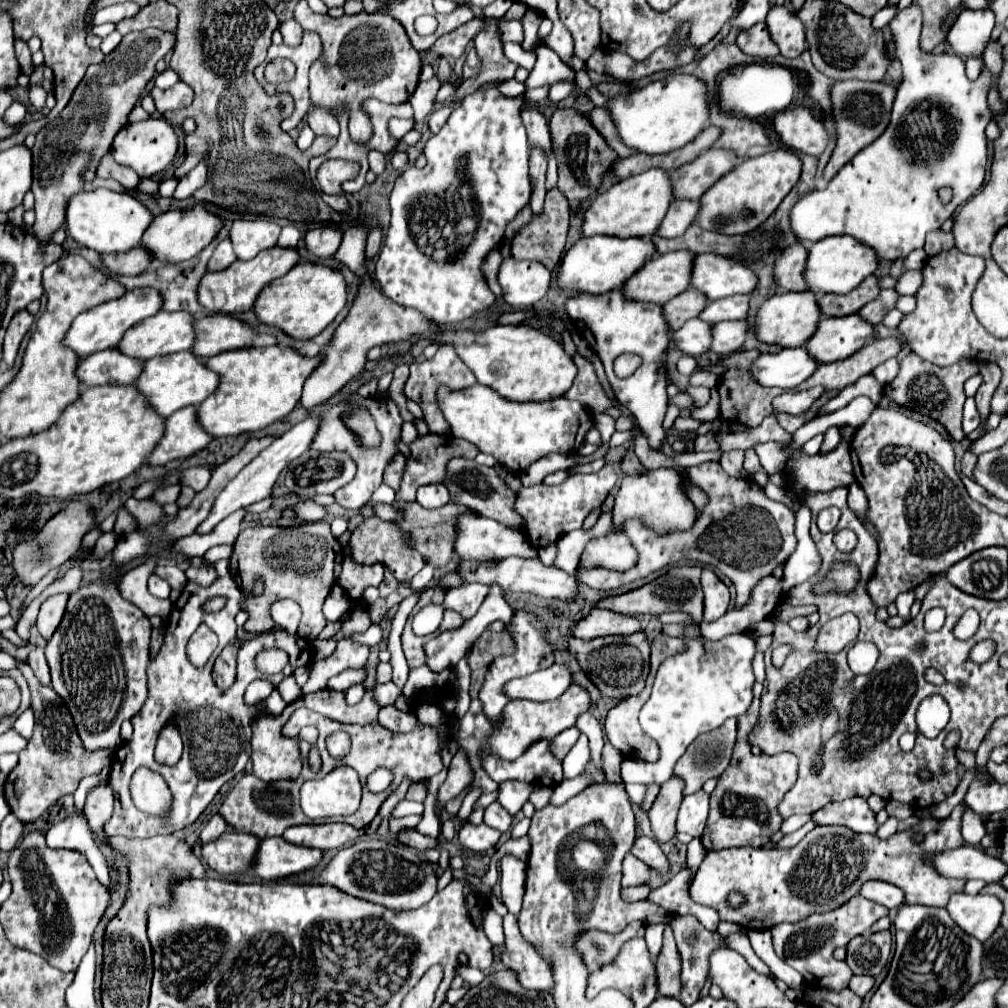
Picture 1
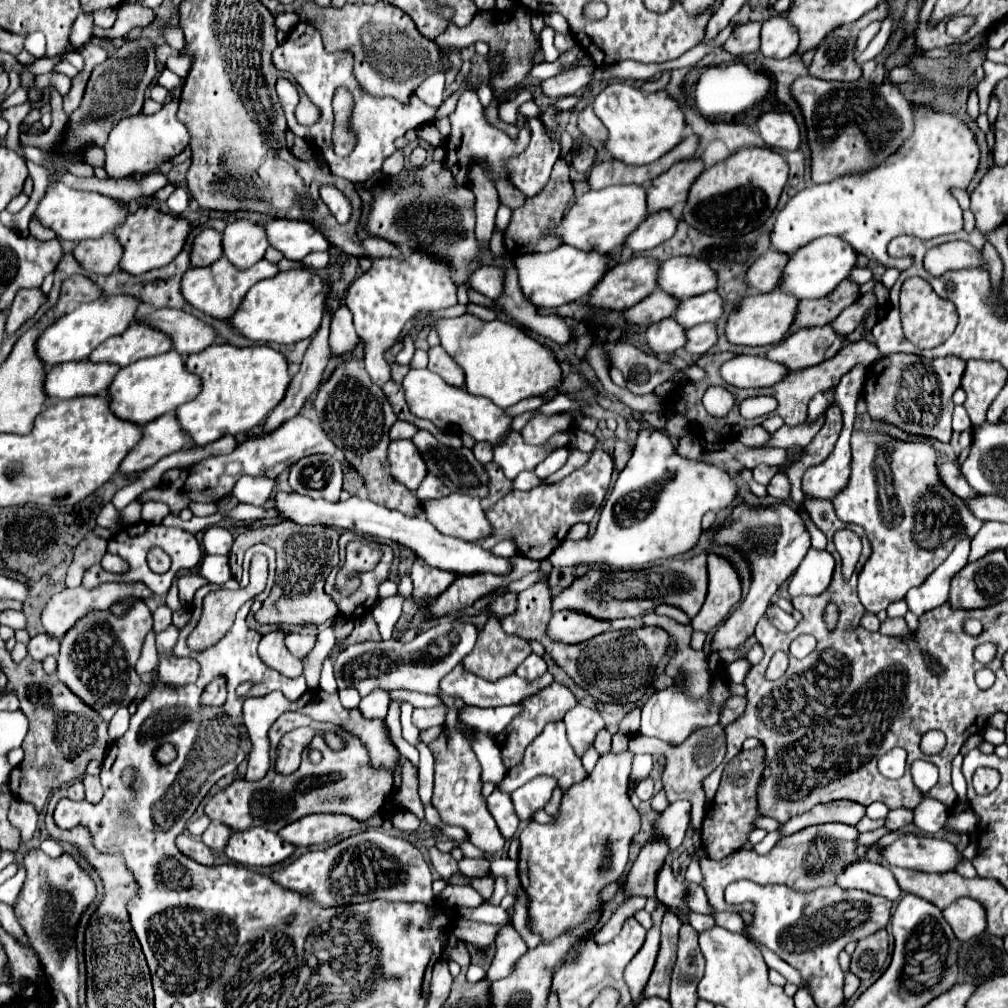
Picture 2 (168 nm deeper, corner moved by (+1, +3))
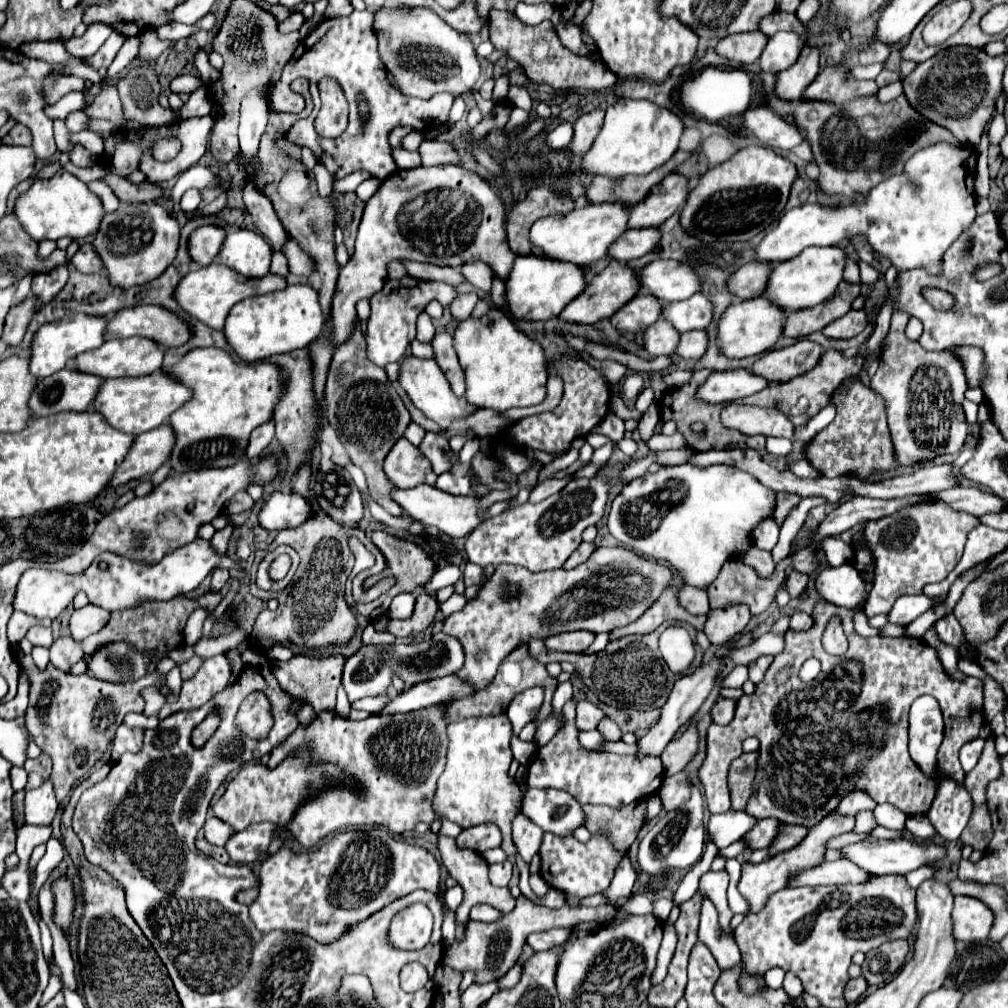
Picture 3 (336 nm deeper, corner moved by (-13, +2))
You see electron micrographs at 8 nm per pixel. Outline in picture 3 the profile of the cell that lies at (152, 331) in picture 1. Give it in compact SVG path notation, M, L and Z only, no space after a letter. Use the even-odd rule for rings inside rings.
M129 337L129 339L111 339L105 341L99 349L81 353L77 357L77 369L83 373L99 375L101 379L113 379L113 377L137 377L137 375L147 375L163 367L163 357L165 349L155 345L153 341L147 341L145 337Z

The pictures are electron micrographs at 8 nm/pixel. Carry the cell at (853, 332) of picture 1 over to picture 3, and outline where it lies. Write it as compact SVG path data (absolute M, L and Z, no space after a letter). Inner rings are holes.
M801 339L795 345L773 349L763 353L753 363L753 373L765 377L767 381L789 381L791 377L803 375L819 363L825 349L809 339Z

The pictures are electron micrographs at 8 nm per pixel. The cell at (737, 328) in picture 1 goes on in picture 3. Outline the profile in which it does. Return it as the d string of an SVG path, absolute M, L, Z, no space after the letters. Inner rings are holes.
M687 331L681 333L681 343L677 347L677 355L683 359L693 359L699 361L709 345L709 337L707 331Z

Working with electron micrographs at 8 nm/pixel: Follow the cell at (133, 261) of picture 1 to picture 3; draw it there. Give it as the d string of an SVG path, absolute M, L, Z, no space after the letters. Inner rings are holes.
M83 241L75 257L71 259L71 265L79 269L81 273L101 273L103 271L103 261L99 261L99 253L95 253L93 243Z

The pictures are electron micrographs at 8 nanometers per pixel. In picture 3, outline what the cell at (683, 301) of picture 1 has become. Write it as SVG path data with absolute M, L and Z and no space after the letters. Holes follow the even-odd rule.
M637 293L635 299L631 299L623 309L619 309L611 323L619 331L631 331L631 333L645 333L647 327L651 327L655 321L659 321L659 313L663 313L663 305L657 297L651 297L651 293Z

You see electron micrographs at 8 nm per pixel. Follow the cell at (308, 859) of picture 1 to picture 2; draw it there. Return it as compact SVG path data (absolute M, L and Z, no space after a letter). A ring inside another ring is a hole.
M259 826L233 832L225 846L225 854L243 866L273 866L287 860L293 852L293 844L287 844L279 834Z

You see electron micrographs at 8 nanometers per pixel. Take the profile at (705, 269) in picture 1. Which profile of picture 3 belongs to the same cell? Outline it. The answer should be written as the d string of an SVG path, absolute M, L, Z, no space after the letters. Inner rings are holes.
M653 261L639 271L639 281L665 303L685 301L699 289L699 275L681 261Z

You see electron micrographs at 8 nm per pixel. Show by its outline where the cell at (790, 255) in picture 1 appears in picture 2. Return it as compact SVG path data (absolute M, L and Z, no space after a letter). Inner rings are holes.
M769 250L763 256L759 256L747 270L745 284L761 294L777 290L777 280L781 280L781 268L785 266L785 260L789 256Z

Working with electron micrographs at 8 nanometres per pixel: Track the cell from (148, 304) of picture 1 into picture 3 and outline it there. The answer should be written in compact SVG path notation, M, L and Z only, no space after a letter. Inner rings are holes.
M75 313L67 315L55 323L43 325L31 343L31 373L39 379L49 377L51 373L57 373L59 369L65 369L79 353L97 349L99 345L105 343L105 329L107 329L109 317L95 317L95 315L85 315L85 313Z

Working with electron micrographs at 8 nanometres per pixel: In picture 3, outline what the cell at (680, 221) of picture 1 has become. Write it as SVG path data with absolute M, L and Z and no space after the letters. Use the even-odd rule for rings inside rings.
M647 227L647 229L629 229L625 231L609 249L609 255L617 261L631 261L637 257L643 257L645 253L651 253L659 247L661 231L659 227Z

